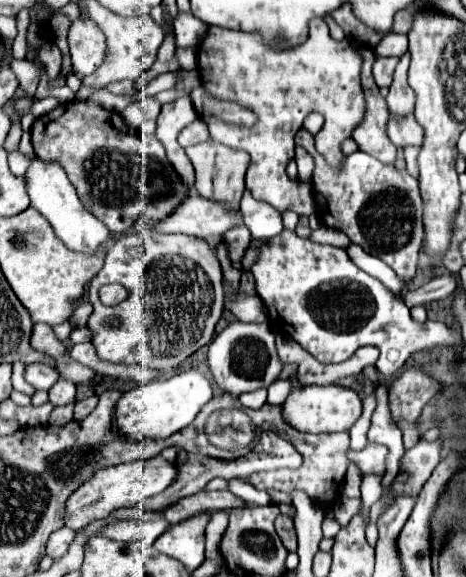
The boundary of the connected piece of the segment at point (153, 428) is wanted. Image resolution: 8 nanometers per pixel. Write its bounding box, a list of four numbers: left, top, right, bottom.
[115,369,213,439]

